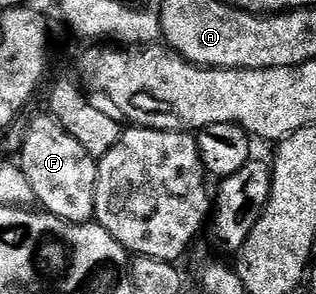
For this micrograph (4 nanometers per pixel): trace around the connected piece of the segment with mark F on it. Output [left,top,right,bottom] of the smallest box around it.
[20,113,98,223]

